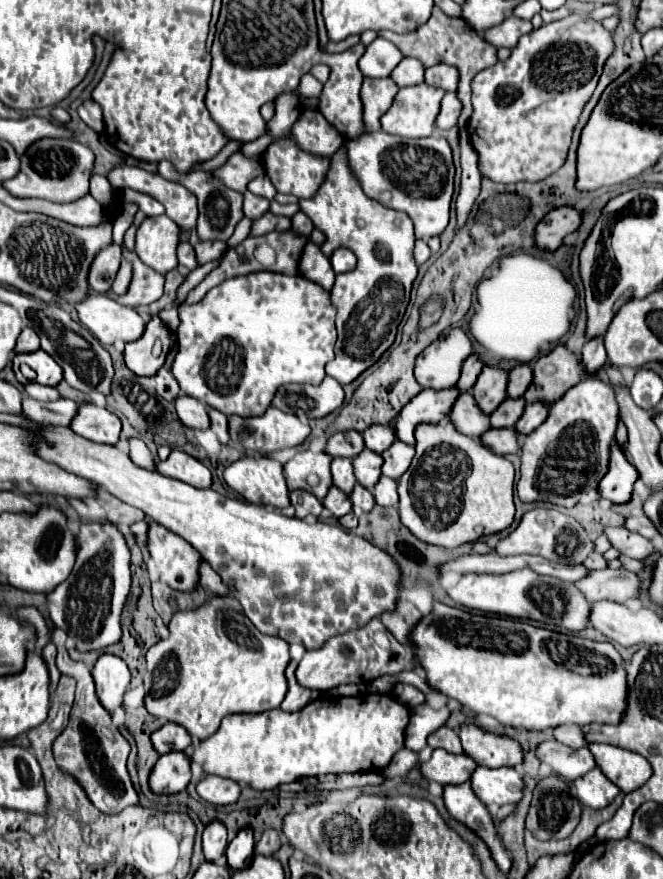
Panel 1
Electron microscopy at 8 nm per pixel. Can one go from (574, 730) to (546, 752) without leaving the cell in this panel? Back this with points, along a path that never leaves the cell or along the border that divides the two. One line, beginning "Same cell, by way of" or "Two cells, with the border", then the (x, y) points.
Two cells, with the border (551, 737), (553, 737), (556, 741), (559, 741), (560, 743), (563, 743), (564, 745), (571, 747), (572, 749), (581, 749), (582, 747), (587, 747)

